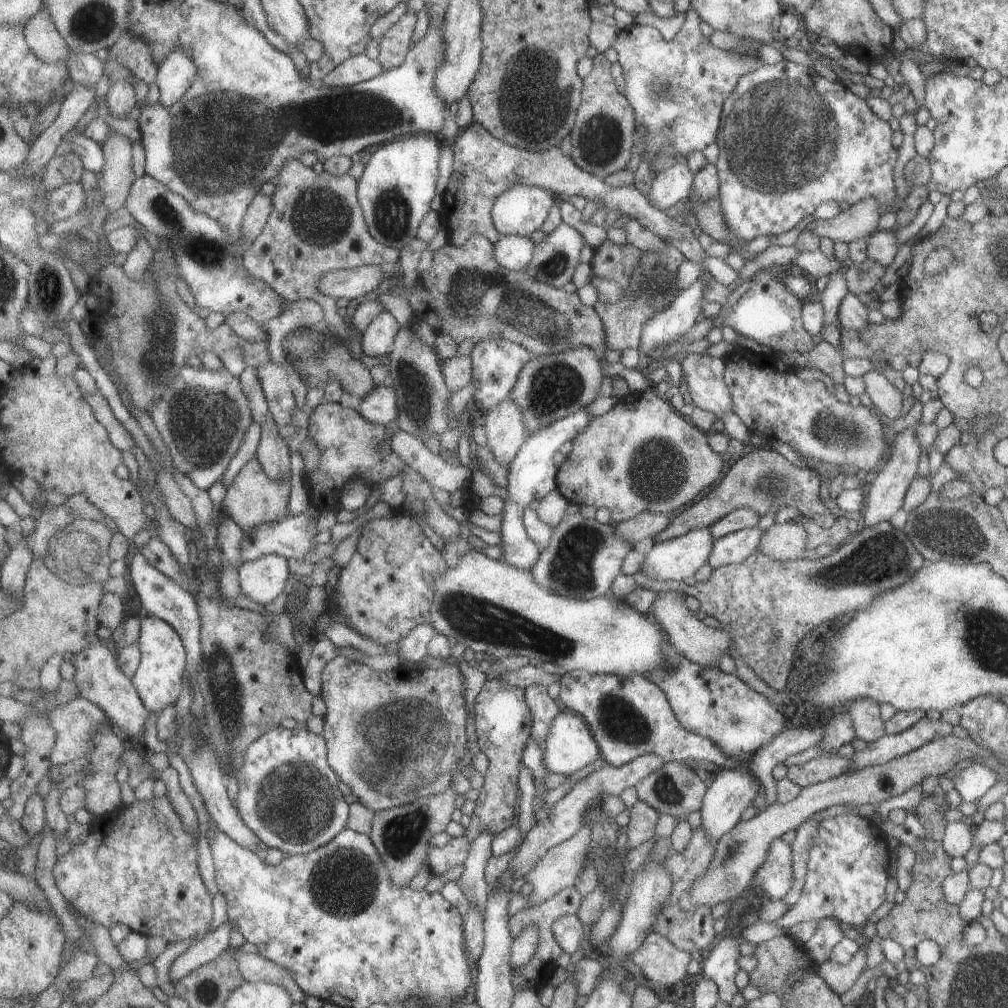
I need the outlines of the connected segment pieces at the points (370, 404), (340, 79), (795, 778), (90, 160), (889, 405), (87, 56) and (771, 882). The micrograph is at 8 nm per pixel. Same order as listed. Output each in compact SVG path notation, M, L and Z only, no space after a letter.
M378 384L371 393L361 399L356 409L369 422L387 427L389 422L393 422L399 416L396 390L393 386Z
M364 53L355 55L336 66L322 83L328 87L350 87L369 80L385 72L386 68L376 59L365 56Z
M836 753L820 755L803 764L787 767L786 777L803 788L847 772L849 761L850 759L840 758Z
M71 129L65 136L65 141L69 141L72 146L74 155L80 156L84 170L90 172L102 172L106 165L106 155L102 145L97 141L89 138L85 134L78 133L75 129Z
M867 371L861 376L864 392L871 400L871 408L877 408L887 418L899 417L900 391L898 391L881 373Z
M70 50L69 60L66 62L70 78L75 83L91 87L97 86L101 76L105 75L106 60L99 60L94 53L80 53Z
M780 837L771 843L768 857L759 868L755 880L768 901L783 900L793 884L793 856L790 846Z

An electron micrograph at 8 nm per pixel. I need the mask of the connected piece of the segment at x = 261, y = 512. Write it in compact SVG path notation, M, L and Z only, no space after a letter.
M252 458L247 461L233 482L229 485L224 498L224 512L233 517L245 534L262 524L272 523L287 516L287 504L291 496L291 484L269 478L261 461Z

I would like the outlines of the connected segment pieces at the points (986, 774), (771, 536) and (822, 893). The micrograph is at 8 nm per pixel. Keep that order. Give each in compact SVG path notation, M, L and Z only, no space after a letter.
M971 763L967 768L953 774L948 783L953 785L962 801L975 803L997 780L991 769L979 763Z
M793 520L774 524L764 532L758 544L758 552L769 555L773 560L800 559L808 556L803 527Z
M852 812L819 821L814 836L810 838L806 876L796 904L773 923L757 920L753 926L745 927L742 938L758 945L776 936L786 935L791 926L801 921L818 922L831 917L843 927L852 927L864 919L868 920L871 913L885 901L884 888L891 851L885 834L870 819Z

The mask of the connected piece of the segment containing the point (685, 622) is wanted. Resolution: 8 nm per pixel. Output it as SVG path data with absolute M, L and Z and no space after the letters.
M677 591L656 593L656 598L653 603L651 603L649 611L656 616L659 623L665 626L664 630L673 643L673 646L675 646L683 656L686 656L697 664L718 667L721 658L723 658L723 654L729 652L729 646L732 643L730 632L707 626L703 624L701 620L697 620L697 618L693 616L692 610L687 608L687 604L685 600L683 600L685 594Z

